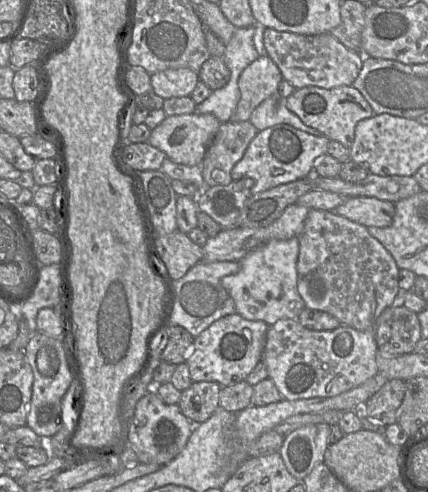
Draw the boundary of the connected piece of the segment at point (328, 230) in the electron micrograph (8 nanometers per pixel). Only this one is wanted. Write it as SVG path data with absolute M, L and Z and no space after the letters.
M310 209L303 223L303 228L297 237L299 239L299 253L297 259L297 290L300 297L303 299L305 306L307 308L323 311L332 315L340 321L341 325L350 326L359 331L374 330L375 336L375 325L378 317L386 308L397 303L402 292L398 284L398 273L400 269L392 255L376 238L369 234L365 226L340 216L334 211Z

